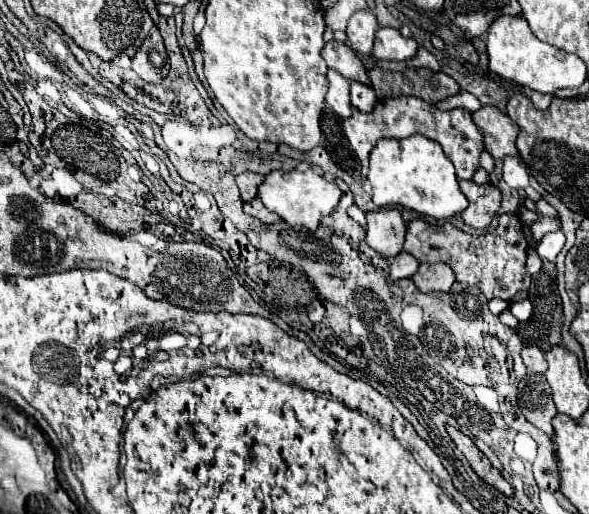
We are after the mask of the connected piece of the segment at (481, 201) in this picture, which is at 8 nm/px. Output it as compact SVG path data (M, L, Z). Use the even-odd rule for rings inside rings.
M473 180L469 182L459 182L461 192L467 196L469 206L461 212L463 222L473 226L473 228L487 228L499 210L501 204L501 192L493 184L475 184Z

